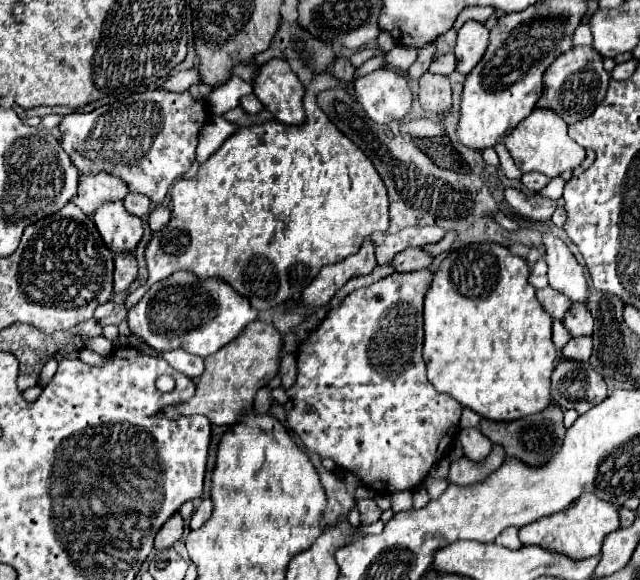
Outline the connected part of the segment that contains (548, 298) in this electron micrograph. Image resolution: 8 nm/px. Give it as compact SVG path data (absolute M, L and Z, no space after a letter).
M551 287L539 289L537 291L537 299L543 303L543 307L551 313L553 319L563 319L565 313L567 313L567 309L573 303L569 297L563 297L563 293L555 293Z

